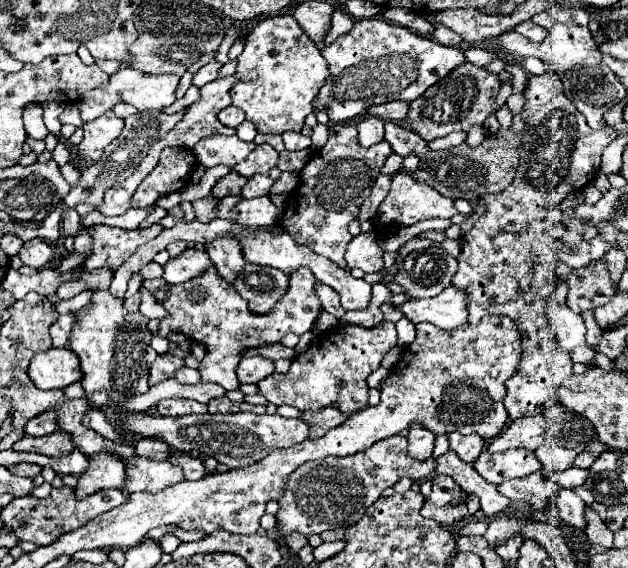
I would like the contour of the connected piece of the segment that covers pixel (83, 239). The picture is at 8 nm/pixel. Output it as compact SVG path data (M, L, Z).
M82 233L78 237L74 237L74 249L78 255L88 257L90 255L90 247L92 247L92 237L88 233Z

